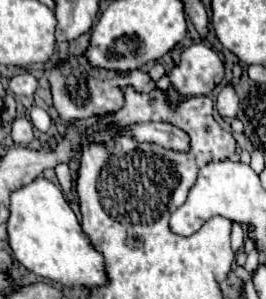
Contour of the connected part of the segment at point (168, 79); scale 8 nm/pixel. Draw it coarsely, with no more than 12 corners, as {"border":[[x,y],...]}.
{"border":[[191,44],[163,78],[165,90],[203,96],[223,80],[209,46]]}

